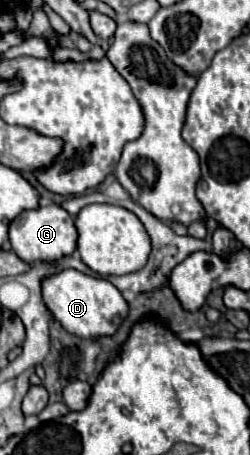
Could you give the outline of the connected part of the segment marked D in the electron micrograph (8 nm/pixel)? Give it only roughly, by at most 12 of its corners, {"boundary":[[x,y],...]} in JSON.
{"boundary":[[106,278],[42,282],[54,318],[80,338],[112,336],[128,302]]}

